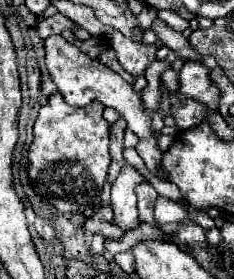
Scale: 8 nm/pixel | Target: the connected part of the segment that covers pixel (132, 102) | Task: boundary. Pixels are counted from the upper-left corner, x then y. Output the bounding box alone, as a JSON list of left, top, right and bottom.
[45,35,161,175]

